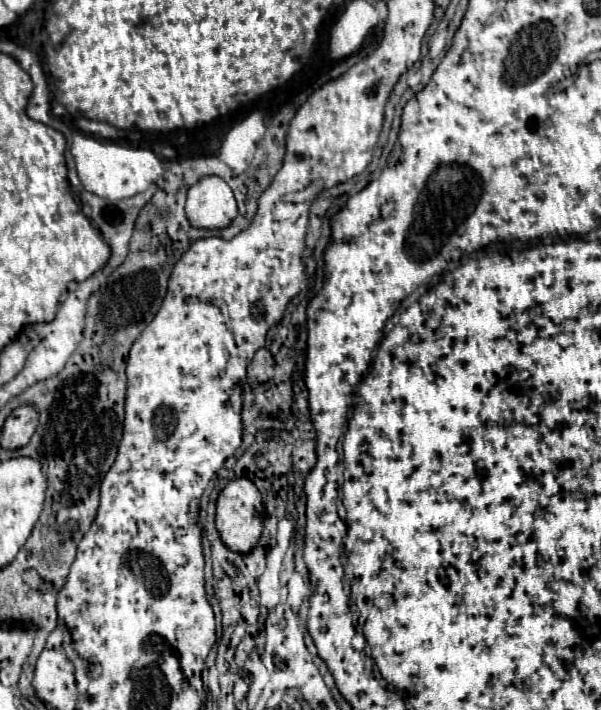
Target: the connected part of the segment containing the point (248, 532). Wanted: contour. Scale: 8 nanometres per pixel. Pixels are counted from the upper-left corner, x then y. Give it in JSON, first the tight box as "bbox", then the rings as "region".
{"bbox":[216,478,264,554],"region":[[[248,478],[230,480],[226,488],[220,492],[216,502],[216,528],[220,532],[222,542],[234,552],[240,554],[250,552],[256,546],[262,532],[262,514],[264,514],[264,506],[258,488]]]}

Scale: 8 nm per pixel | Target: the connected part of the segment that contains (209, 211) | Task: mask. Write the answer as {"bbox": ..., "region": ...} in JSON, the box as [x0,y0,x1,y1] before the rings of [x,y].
{"bbox":[186,176,236,228],"region":[[[206,176],[188,190],[186,216],[194,228],[226,228],[236,212],[234,194],[220,176]]]}

